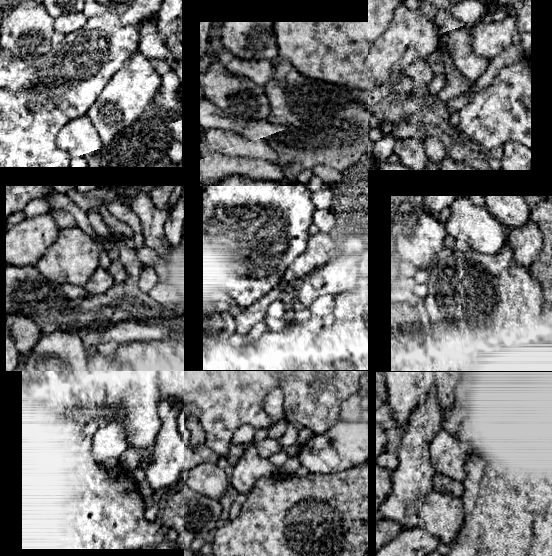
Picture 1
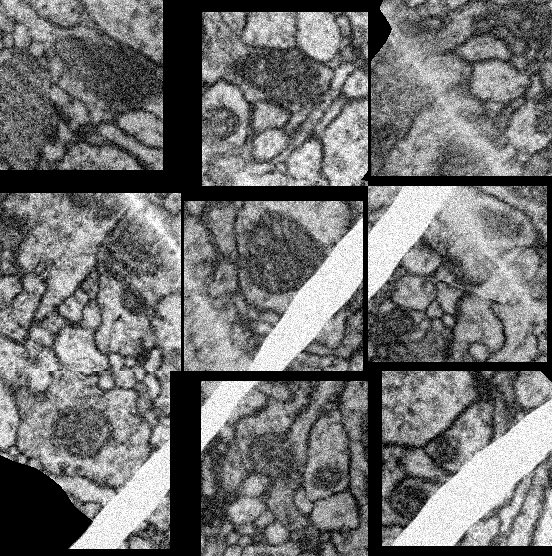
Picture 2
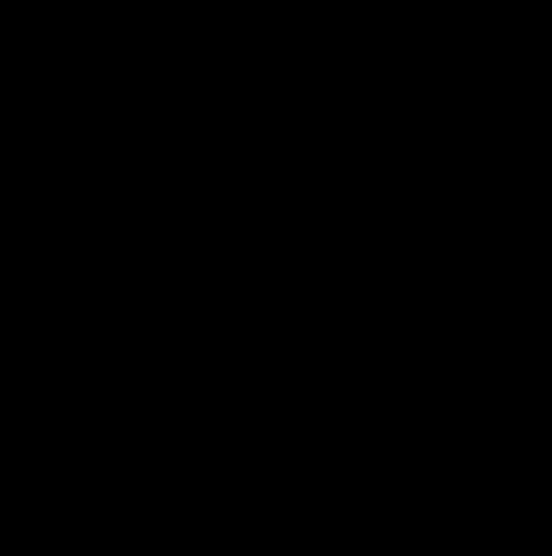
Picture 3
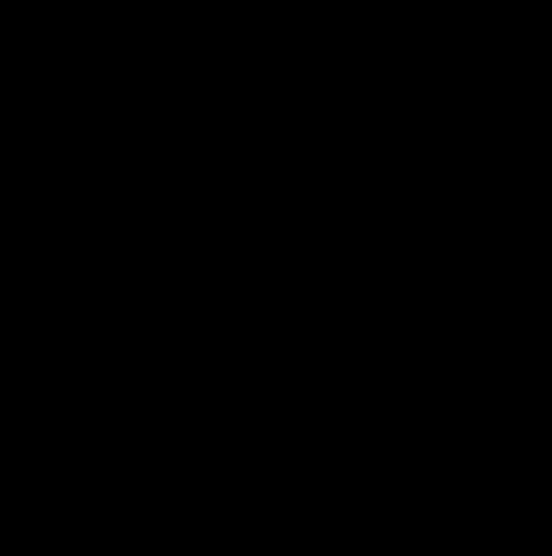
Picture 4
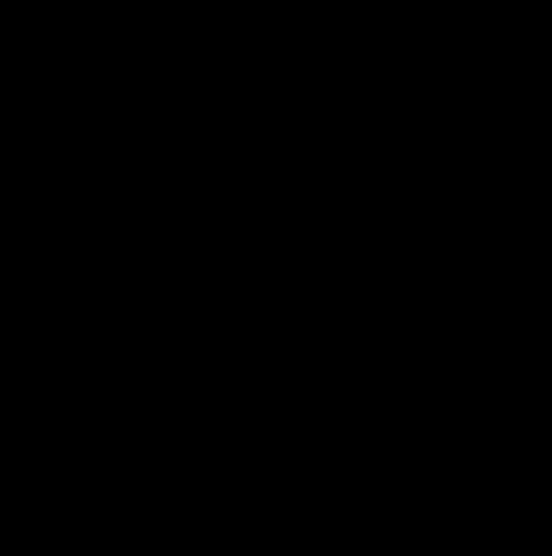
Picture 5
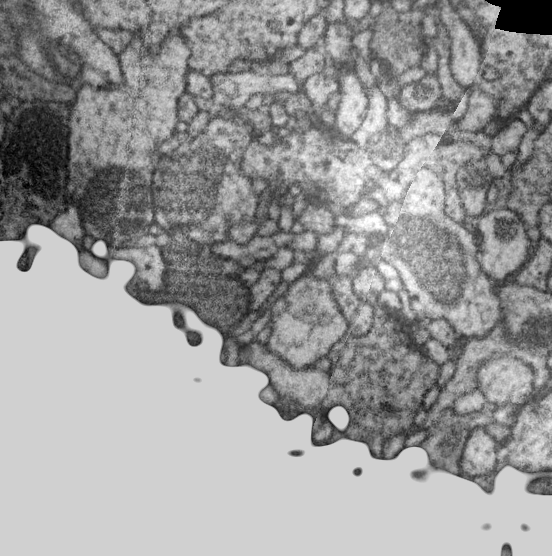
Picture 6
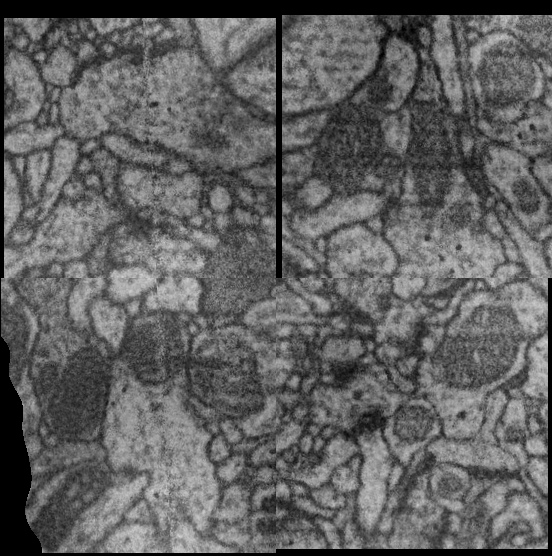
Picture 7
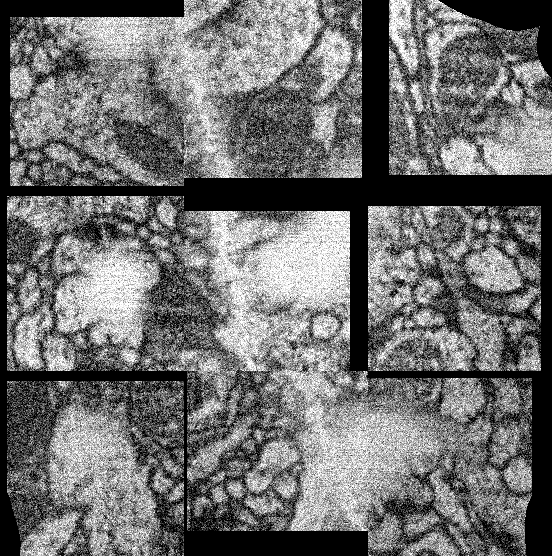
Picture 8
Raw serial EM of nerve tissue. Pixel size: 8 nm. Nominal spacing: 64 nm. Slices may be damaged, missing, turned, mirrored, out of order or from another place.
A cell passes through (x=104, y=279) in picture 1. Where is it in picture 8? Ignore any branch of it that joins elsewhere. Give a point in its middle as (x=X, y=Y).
(x=426, y=318)

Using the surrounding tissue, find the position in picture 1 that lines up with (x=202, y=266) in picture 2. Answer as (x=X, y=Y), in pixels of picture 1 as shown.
(x=311, y=295)

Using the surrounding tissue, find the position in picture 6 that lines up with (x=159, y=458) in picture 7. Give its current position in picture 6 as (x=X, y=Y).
(x=129, y=93)

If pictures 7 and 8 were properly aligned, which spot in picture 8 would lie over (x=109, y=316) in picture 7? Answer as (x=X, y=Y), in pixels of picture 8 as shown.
(x=56, y=344)

